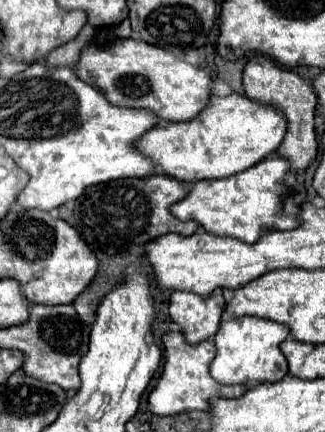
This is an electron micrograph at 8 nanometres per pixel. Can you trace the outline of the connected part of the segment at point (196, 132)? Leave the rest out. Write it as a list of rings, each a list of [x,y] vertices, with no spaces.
[[[242,94],[212,96],[210,106],[188,122],[158,124],[138,138],[138,150],[160,166],[166,176],[174,176],[184,184],[206,178],[226,178],[238,174],[270,156],[280,146],[286,132],[284,116],[272,106],[258,104]]]

